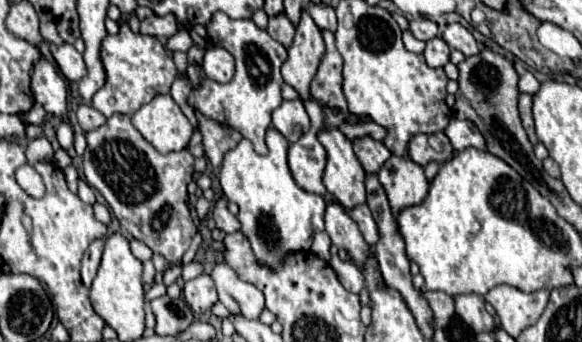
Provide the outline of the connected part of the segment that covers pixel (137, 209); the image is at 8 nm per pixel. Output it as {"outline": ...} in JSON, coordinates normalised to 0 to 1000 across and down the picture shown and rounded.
{"outline":[[[196,333],[168,380],[148,392],[141,497],[148,532],[179,573],[213,684],[247,708],[261,737],[278,743],[289,766],[316,749],[330,690],[337,684],[320,561],[333,509],[333,456],[320,433],[275,450],[227,368],[223,339]]]}

